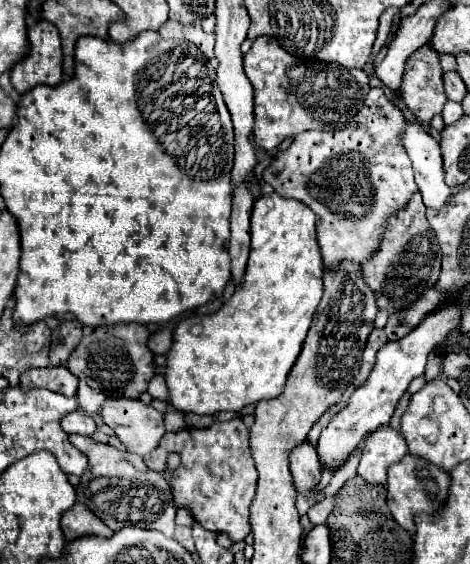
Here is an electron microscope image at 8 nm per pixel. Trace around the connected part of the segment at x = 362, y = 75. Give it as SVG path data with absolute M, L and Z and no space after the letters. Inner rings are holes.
M259 37L253 41L249 53L245 53L245 73L255 89L255 127L253 127L253 141L265 149L277 149L287 137L295 137L301 131L317 129L317 131L341 131L349 123L353 123L363 99L367 97L369 75L363 69L347 69L329 63L303 63L295 59L291 53L283 51L275 37Z

